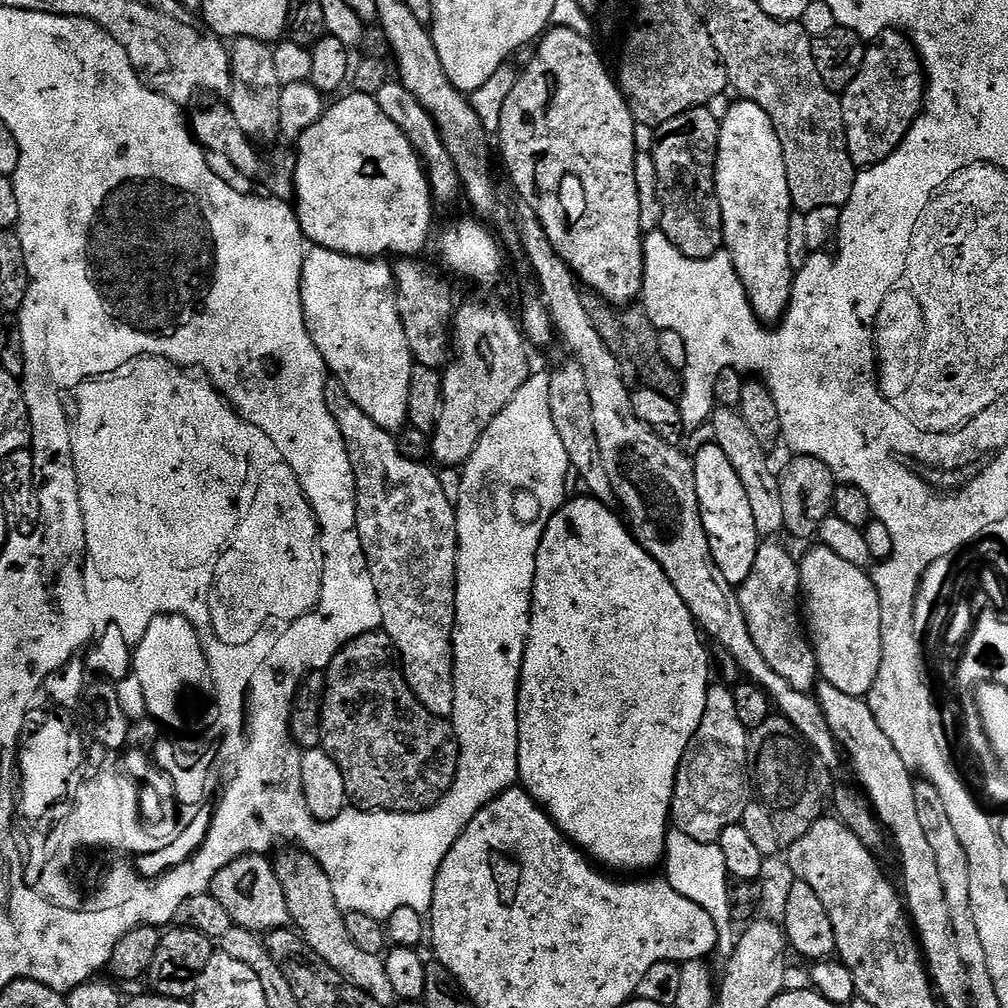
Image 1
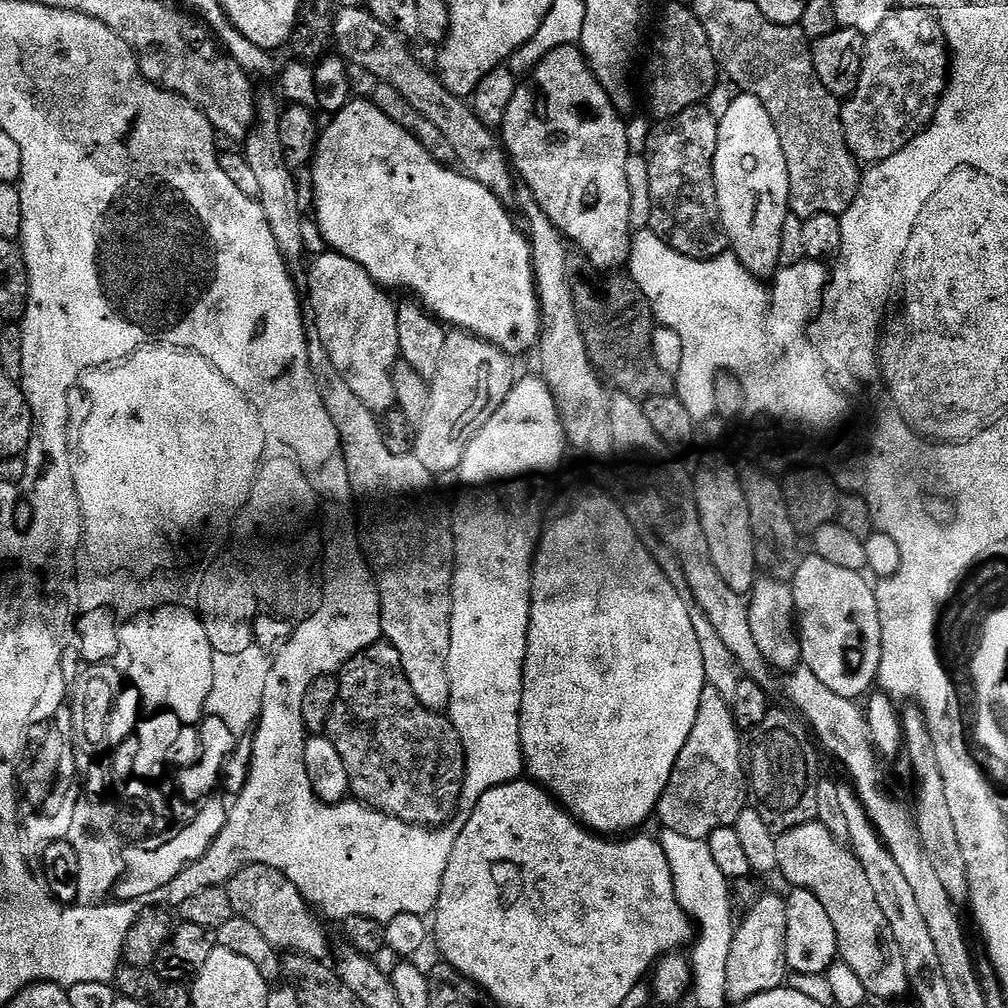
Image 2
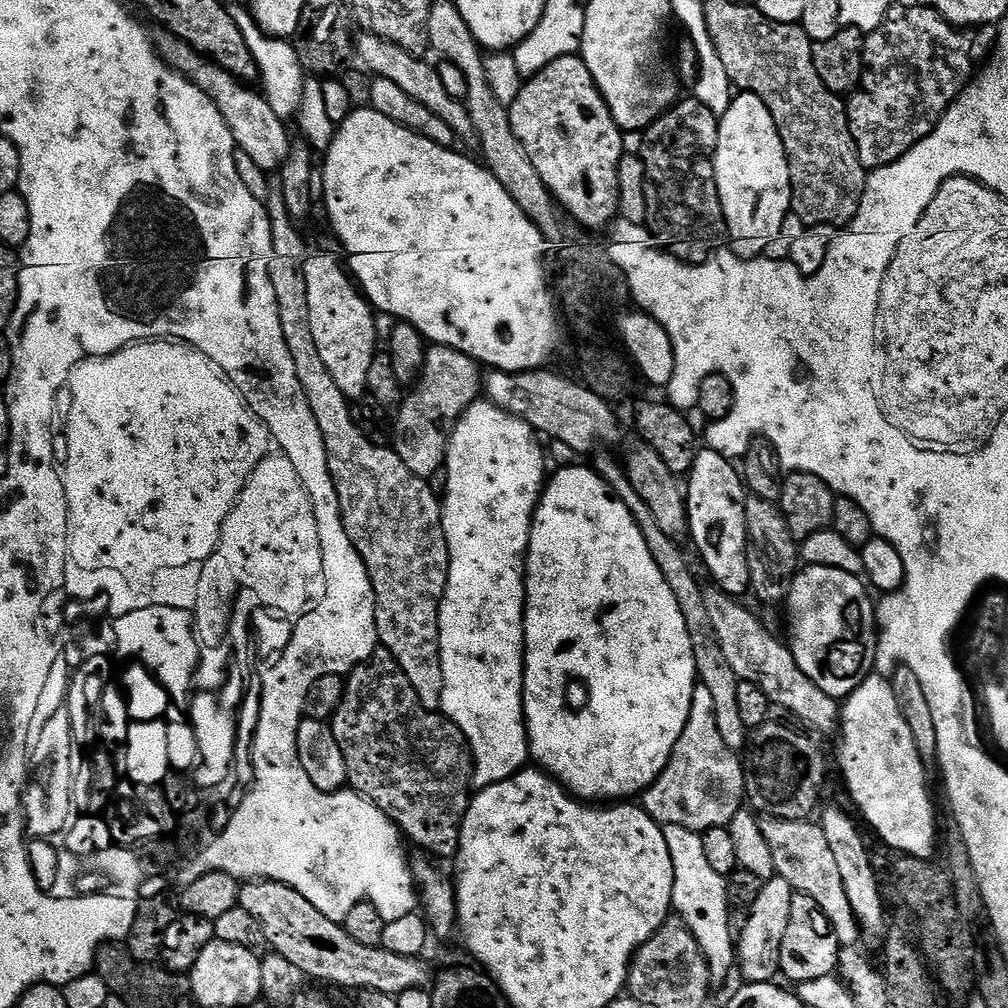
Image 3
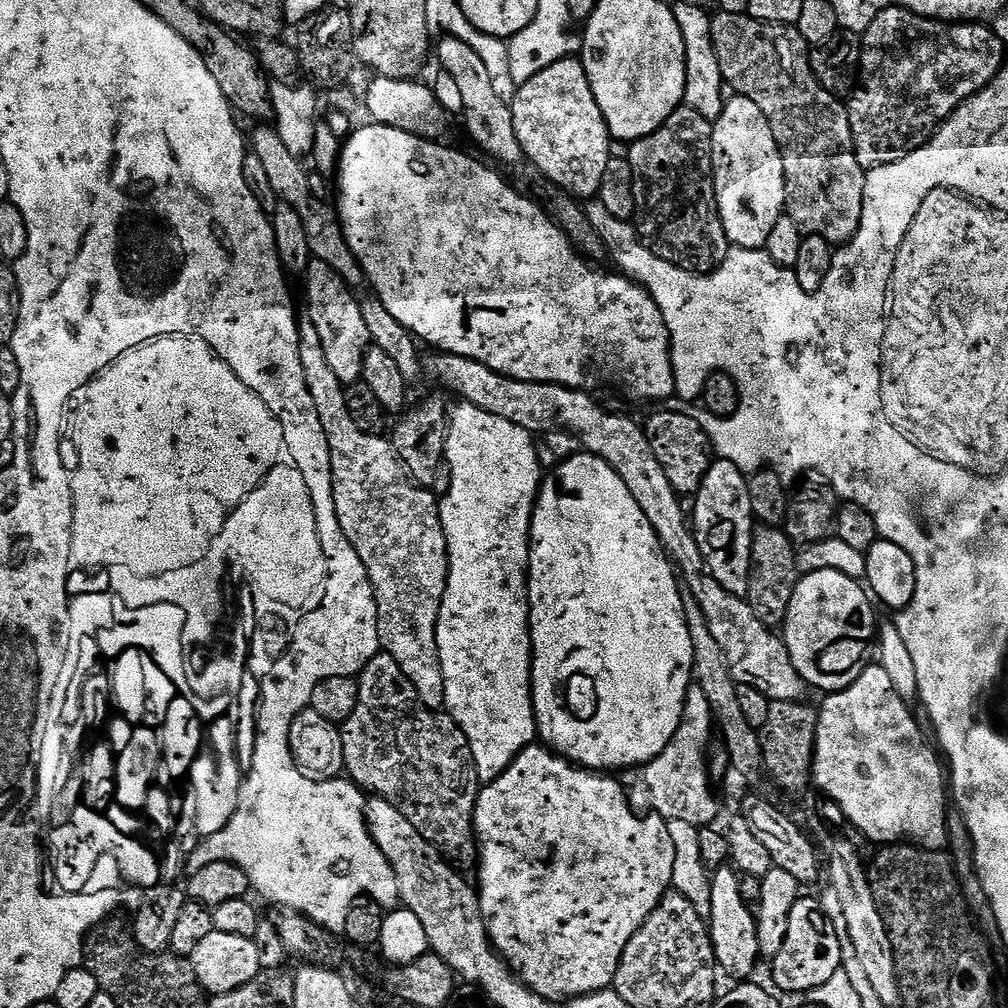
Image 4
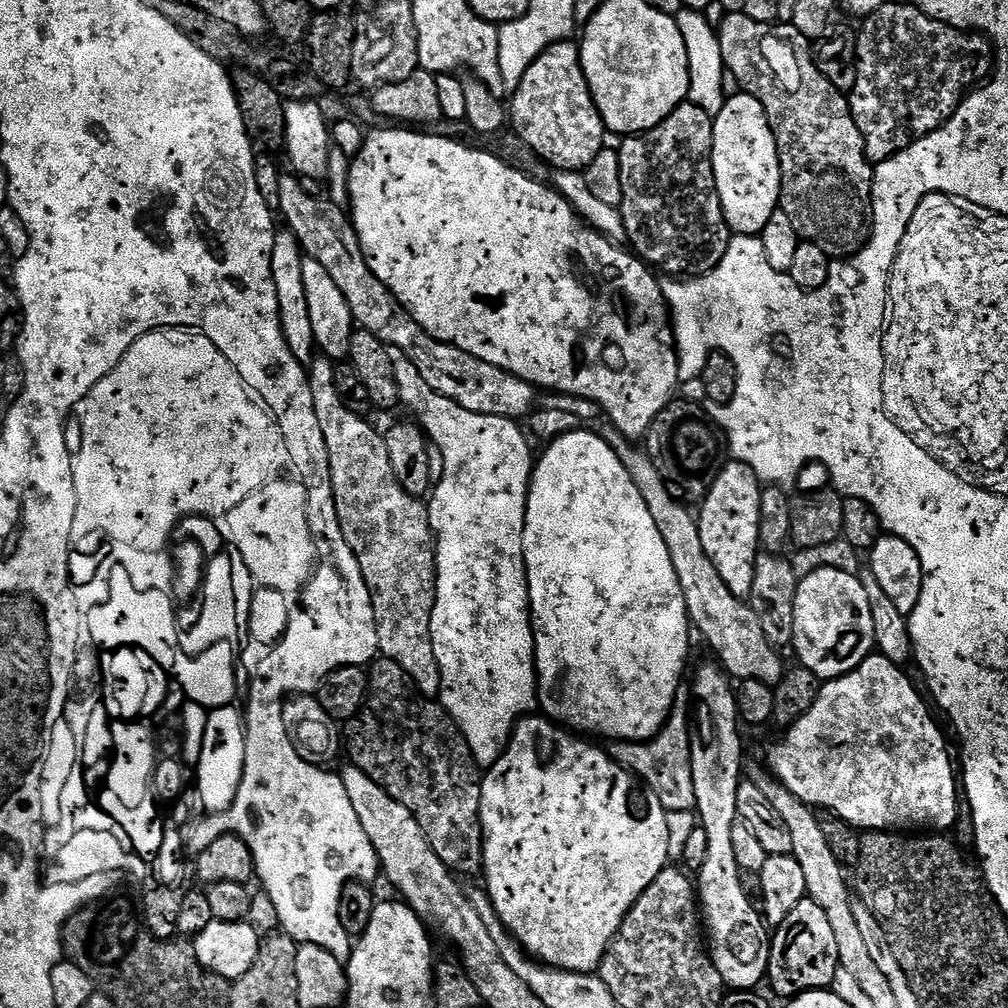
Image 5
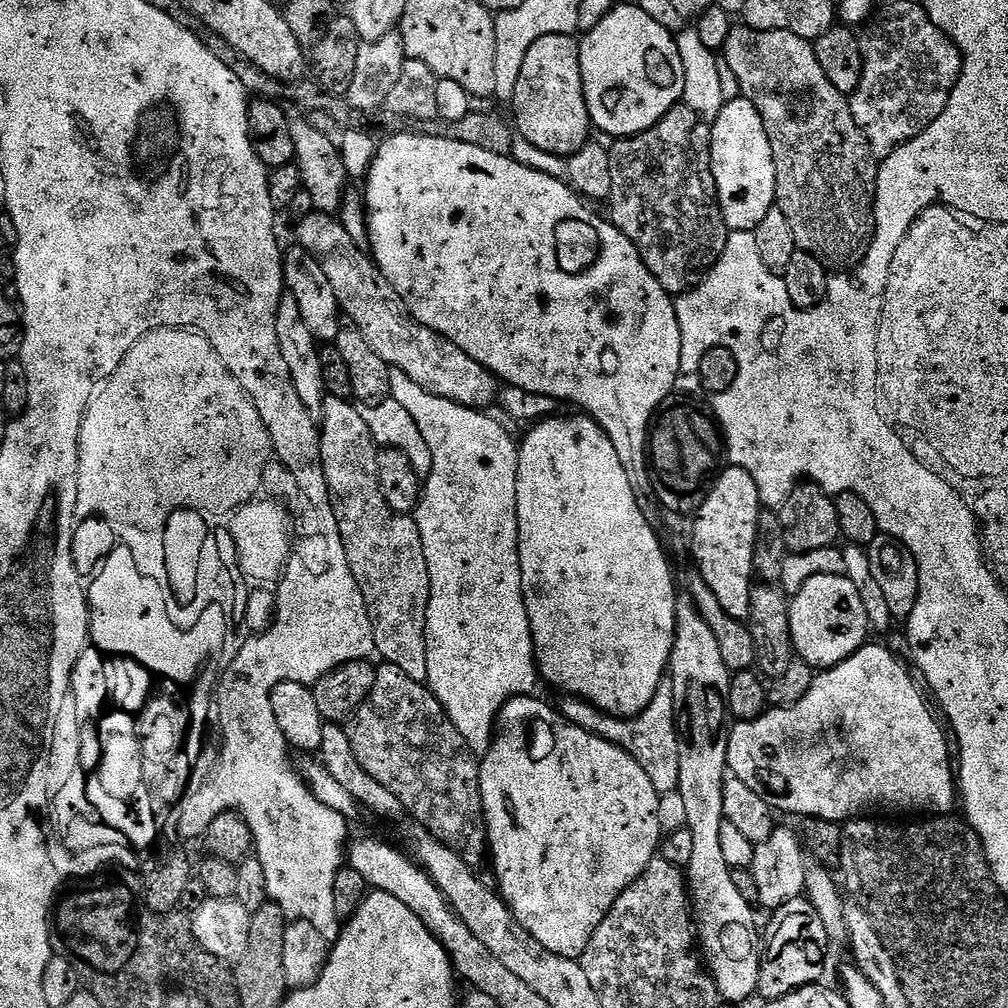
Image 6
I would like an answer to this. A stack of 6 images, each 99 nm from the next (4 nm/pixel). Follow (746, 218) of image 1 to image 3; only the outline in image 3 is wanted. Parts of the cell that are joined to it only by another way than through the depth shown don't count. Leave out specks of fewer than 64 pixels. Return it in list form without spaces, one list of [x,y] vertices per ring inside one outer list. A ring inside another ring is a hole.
[[[740,92],[733,95],[729,109],[719,121],[712,165],[724,226],[730,240],[736,243],[736,255],[756,258],[767,253],[772,241],[780,237],[782,222],[790,215],[792,183],[786,150],[778,126],[774,126],[774,118],[758,94]]]

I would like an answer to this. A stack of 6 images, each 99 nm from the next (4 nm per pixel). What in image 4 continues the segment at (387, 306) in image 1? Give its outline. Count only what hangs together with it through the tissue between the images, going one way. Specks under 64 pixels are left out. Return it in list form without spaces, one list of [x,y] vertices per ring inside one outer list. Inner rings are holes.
[[[312,259],[309,262],[302,280],[304,292],[308,295],[306,319],[314,322],[314,330],[318,330],[318,338],[322,338],[322,350],[330,361],[330,367],[334,369],[334,375],[346,386],[357,383],[364,375],[364,359],[373,340],[372,332],[368,329],[368,320],[352,293],[355,291],[321,260]]]

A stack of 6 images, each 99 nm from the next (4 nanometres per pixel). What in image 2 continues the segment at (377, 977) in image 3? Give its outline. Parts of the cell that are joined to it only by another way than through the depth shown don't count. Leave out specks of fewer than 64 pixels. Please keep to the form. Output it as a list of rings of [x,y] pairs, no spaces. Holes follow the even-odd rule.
[[[251,864],[242,870],[238,870],[238,874],[231,876],[226,887],[230,894],[230,906],[233,913],[250,921],[265,936],[266,942],[270,942],[270,946],[274,946],[284,954],[309,956],[315,960],[323,961],[329,959],[328,936],[324,933],[323,926],[316,921],[317,913],[313,911],[308,901],[304,899],[304,895],[299,888],[294,886],[294,882],[287,880],[281,872],[274,870],[270,866]]]

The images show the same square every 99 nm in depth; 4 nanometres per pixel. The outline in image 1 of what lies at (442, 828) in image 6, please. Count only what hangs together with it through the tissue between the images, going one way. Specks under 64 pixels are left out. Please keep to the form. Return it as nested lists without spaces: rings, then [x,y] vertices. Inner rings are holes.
[[[382,630],[354,638],[329,662],[320,719],[321,745],[342,770],[346,794],[365,812],[425,812],[450,790],[460,765],[460,741],[445,717],[432,716],[410,690],[392,640]]]

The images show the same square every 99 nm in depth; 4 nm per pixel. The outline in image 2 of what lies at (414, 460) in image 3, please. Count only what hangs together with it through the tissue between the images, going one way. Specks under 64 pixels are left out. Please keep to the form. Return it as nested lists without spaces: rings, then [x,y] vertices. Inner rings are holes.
[[[452,330],[445,335],[438,374],[434,374],[434,378],[428,385],[426,414],[422,414],[422,418],[415,425],[416,447],[414,454],[418,458],[418,462],[422,462],[422,466],[426,466],[426,470],[432,472],[433,477],[440,478],[447,472],[455,473],[459,469],[472,433],[496,413],[498,406],[502,406],[502,402],[506,402],[510,390],[518,379],[518,371],[516,372],[516,368],[512,364],[515,364],[513,357],[488,340],[476,336],[473,332]]]

